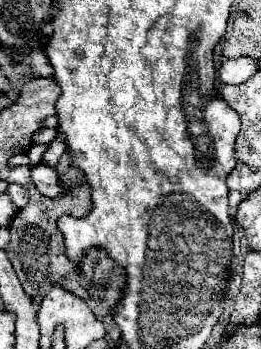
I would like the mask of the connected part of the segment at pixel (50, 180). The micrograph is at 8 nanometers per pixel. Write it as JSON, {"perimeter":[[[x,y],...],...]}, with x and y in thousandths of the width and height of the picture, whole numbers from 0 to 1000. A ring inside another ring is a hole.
{"perimeter":[[[138,473],[123,479],[123,524],[138,530],[146,547],[161,547],[161,559],[176,564],[207,564],[207,559],[238,559],[238,536],[215,501],[215,484],[176,479],[176,473]]]}

